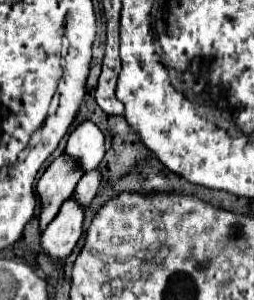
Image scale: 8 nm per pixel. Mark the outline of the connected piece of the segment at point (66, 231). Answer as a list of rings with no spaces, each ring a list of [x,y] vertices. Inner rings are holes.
[[[74,196],[62,204],[58,216],[46,226],[42,234],[42,248],[48,252],[48,256],[62,260],[72,252],[82,234],[84,210],[86,206],[74,200]]]

